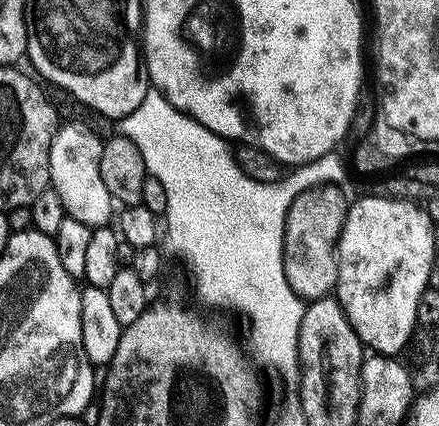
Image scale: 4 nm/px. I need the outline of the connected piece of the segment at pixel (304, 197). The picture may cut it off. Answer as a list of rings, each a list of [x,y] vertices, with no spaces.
[[[324,184],[308,189],[292,201],[284,225],[284,277],[304,301],[325,299],[338,286],[338,238],[342,235],[348,198],[343,188]]]

